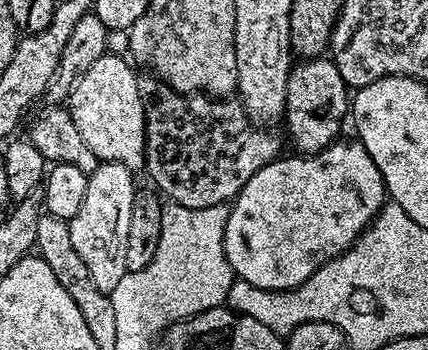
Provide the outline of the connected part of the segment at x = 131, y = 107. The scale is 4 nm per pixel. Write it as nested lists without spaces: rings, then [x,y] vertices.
[[[113,54],[99,57],[99,61],[87,65],[87,69],[83,69],[74,79],[69,86],[67,108],[75,128],[79,129],[80,136],[87,143],[87,149],[91,149],[99,161],[121,163],[128,171],[137,173],[145,166],[145,107],[141,97],[141,83],[132,65],[123,56]]]

